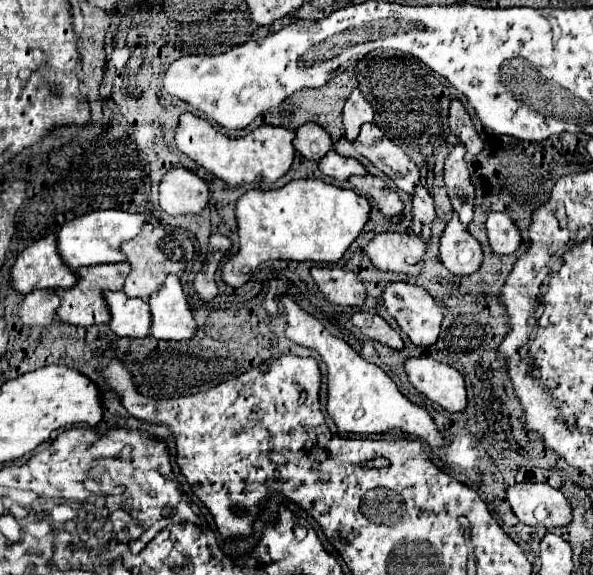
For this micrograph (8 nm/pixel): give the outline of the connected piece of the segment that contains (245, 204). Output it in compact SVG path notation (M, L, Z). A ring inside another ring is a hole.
M299 179L271 191L247 191L235 211L241 247L225 263L223 281L237 289L251 279L259 263L269 259L339 263L349 245L363 233L369 213L371 205L365 197L321 179Z

